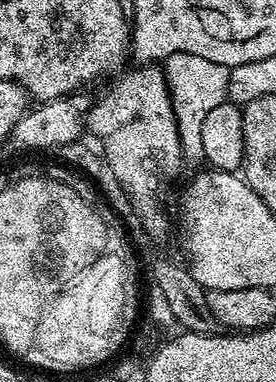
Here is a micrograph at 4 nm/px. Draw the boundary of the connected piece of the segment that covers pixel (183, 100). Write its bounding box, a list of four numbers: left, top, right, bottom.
[162,54,229,165]

